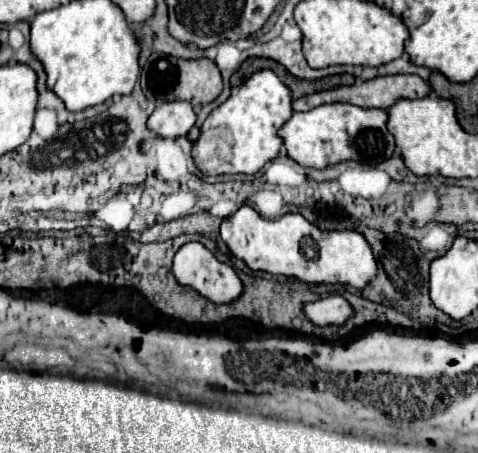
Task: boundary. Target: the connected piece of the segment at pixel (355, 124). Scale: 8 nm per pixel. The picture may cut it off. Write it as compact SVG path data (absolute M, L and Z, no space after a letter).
M323 104L307 112L295 112L277 134L291 160L317 170L345 160L359 160L361 164L377 166L391 158L395 150L395 140L387 132L387 112L353 104Z

